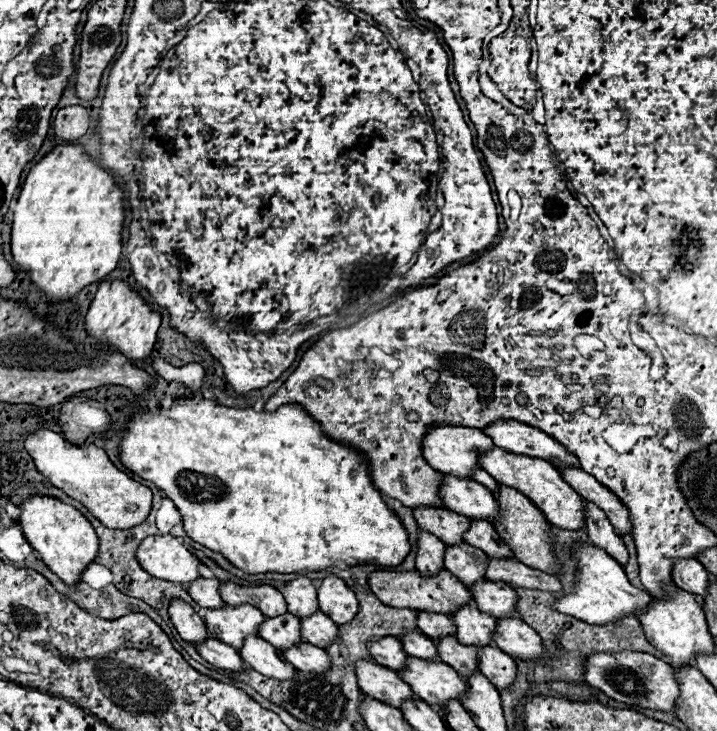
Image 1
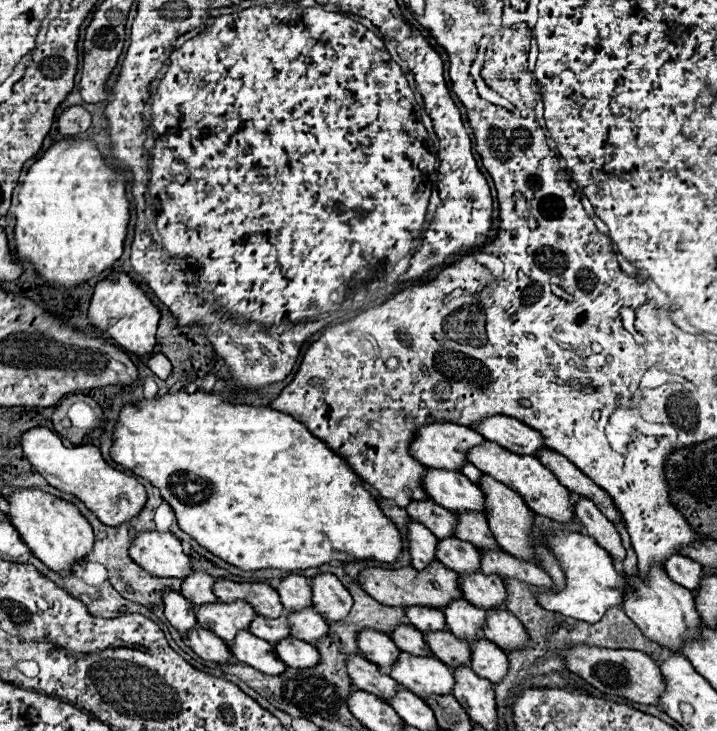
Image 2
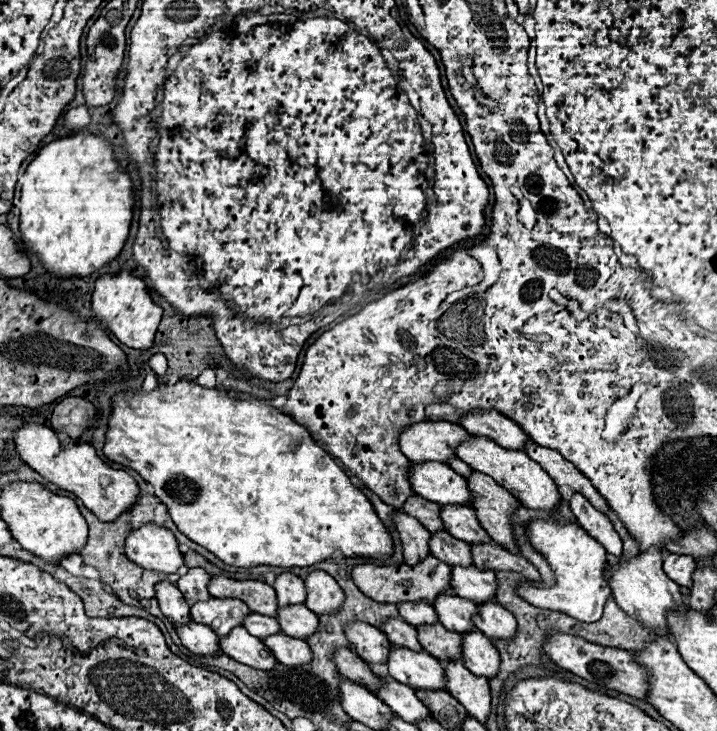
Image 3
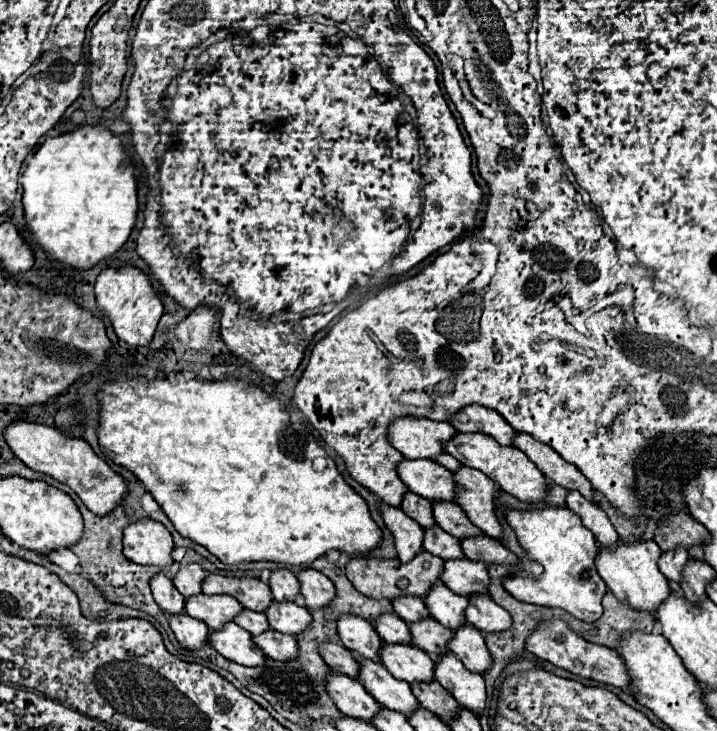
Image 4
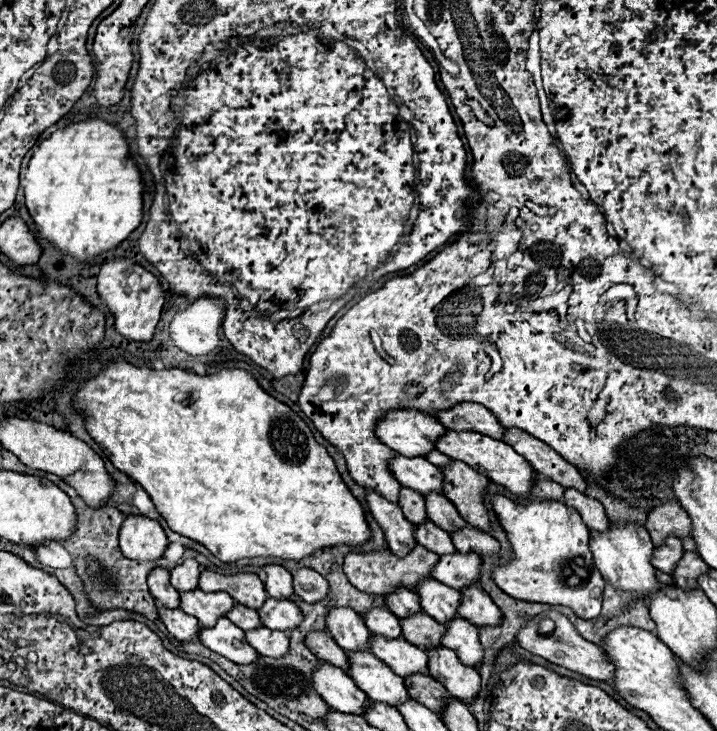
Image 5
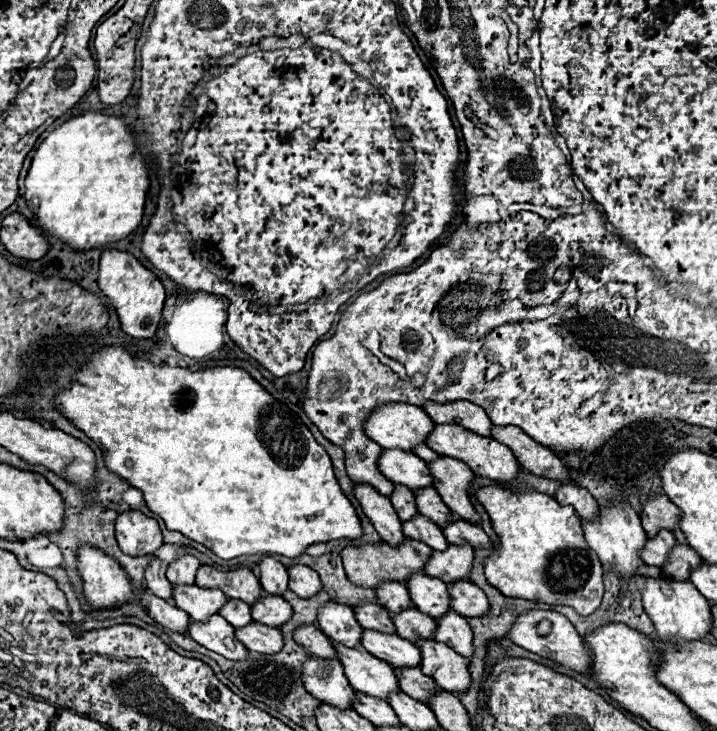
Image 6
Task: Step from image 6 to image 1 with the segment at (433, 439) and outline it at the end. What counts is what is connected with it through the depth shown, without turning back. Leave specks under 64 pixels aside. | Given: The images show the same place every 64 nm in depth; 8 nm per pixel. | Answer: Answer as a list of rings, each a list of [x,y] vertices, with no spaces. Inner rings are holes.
[[[494,446],[488,452],[478,454],[478,464],[498,484],[504,484],[504,486],[510,486],[510,488],[522,492],[538,510],[542,510],[542,514],[554,526],[560,526],[566,530],[578,530],[580,526],[584,526],[584,510],[582,510],[584,500],[582,500],[582,496],[578,496],[546,460],[530,458],[530,456],[522,456],[522,454],[512,454],[512,452],[506,452],[506,450]]]

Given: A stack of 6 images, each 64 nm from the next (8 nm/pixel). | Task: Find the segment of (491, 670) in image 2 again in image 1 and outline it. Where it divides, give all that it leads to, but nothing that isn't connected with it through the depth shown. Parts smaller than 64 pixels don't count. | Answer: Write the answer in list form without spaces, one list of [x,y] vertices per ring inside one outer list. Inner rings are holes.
[[[484,646],[478,650],[478,672],[486,676],[498,690],[502,690],[512,684],[516,676],[516,664],[500,648]]]

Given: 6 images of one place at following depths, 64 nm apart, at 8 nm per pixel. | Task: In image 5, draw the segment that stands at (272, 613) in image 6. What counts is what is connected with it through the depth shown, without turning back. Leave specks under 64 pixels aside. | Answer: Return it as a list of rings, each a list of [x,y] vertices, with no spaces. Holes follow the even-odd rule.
[[[268,598],[262,608],[258,608],[258,616],[262,624],[270,630],[290,630],[302,622],[300,608],[290,600]]]

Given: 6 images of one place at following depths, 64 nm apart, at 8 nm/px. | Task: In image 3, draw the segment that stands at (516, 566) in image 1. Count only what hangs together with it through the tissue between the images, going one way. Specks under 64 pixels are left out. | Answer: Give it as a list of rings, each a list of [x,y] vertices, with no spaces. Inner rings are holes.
[[[470,544],[470,552],[474,558],[474,566],[482,570],[510,570],[520,572],[528,580],[540,580],[540,574],[526,558],[508,552],[498,544]]]

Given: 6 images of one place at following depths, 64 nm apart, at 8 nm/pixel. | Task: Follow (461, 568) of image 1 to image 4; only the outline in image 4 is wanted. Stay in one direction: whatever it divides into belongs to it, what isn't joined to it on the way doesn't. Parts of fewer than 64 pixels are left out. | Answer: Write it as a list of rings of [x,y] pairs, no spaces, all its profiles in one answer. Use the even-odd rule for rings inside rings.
[[[430,526],[430,528],[424,528],[422,532],[424,532],[422,546],[424,546],[424,550],[428,550],[430,554],[440,556],[440,558],[444,558],[444,560],[448,560],[448,558],[464,558],[462,548],[460,548],[460,544],[458,544],[458,538],[450,536],[450,534],[444,532],[442,528]]]

